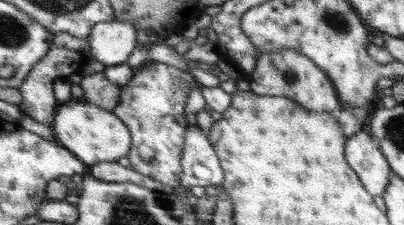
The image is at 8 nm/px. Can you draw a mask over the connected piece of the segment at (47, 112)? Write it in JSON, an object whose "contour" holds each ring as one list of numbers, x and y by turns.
{"contour":[[53,45,52,50,49,50,48,54,32,68,28,78,24,80,24,84,19,88,23,96,21,106,24,107,25,113,39,124,53,129,53,117,55,117,59,105,59,101,55,99,53,93,53,83,62,78,67,78,71,74,84,74,87,72,89,66,88,55,88,52,83,50,65,49]]}

